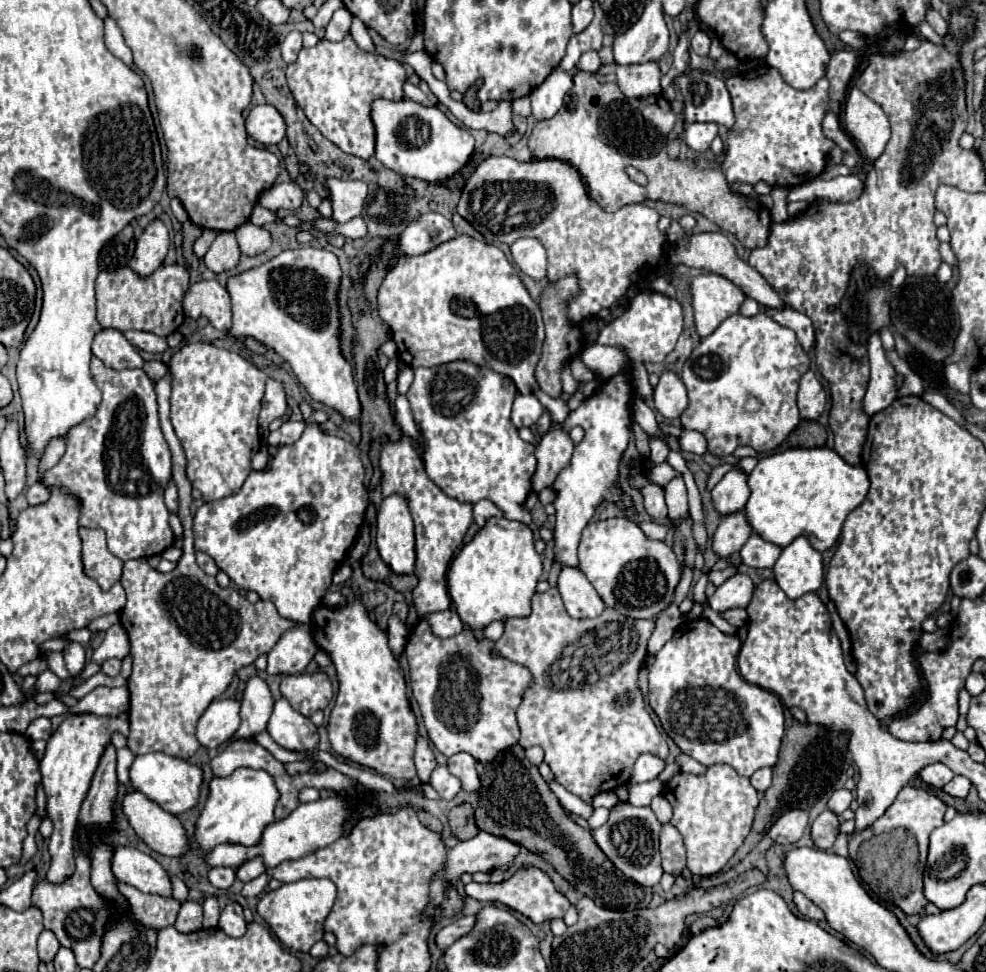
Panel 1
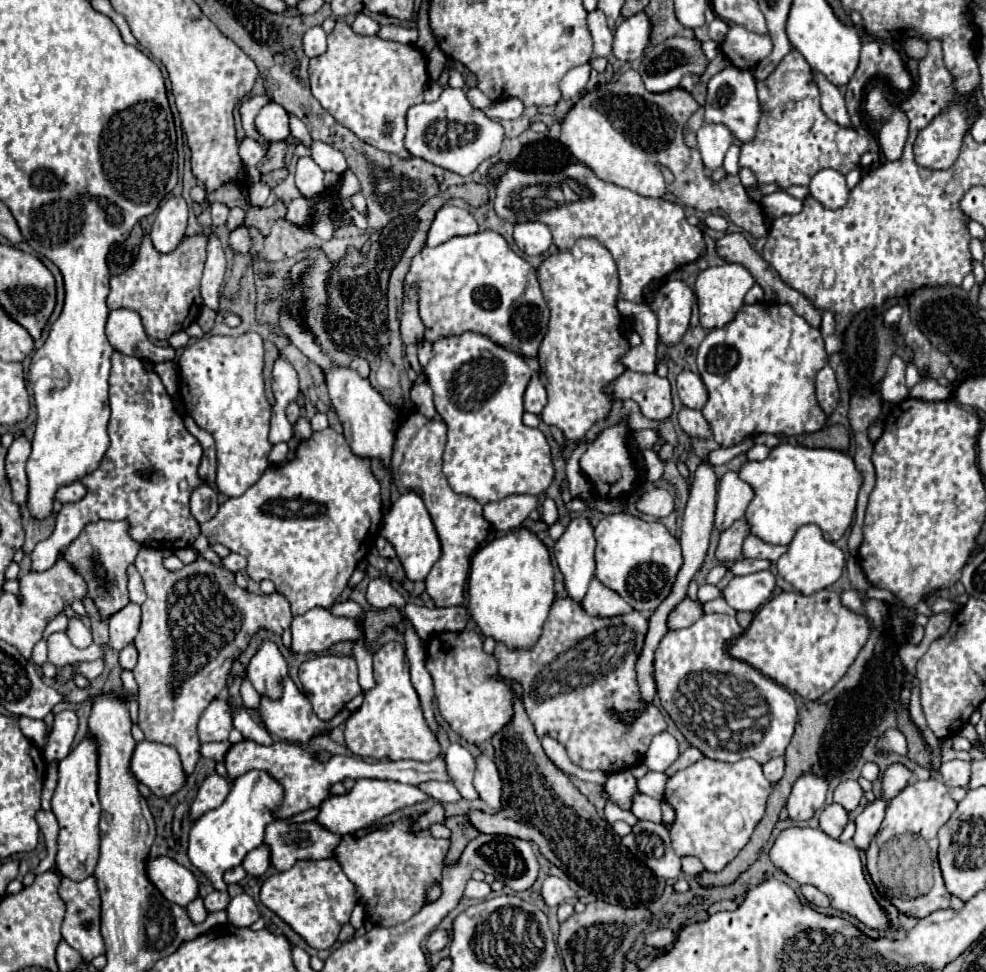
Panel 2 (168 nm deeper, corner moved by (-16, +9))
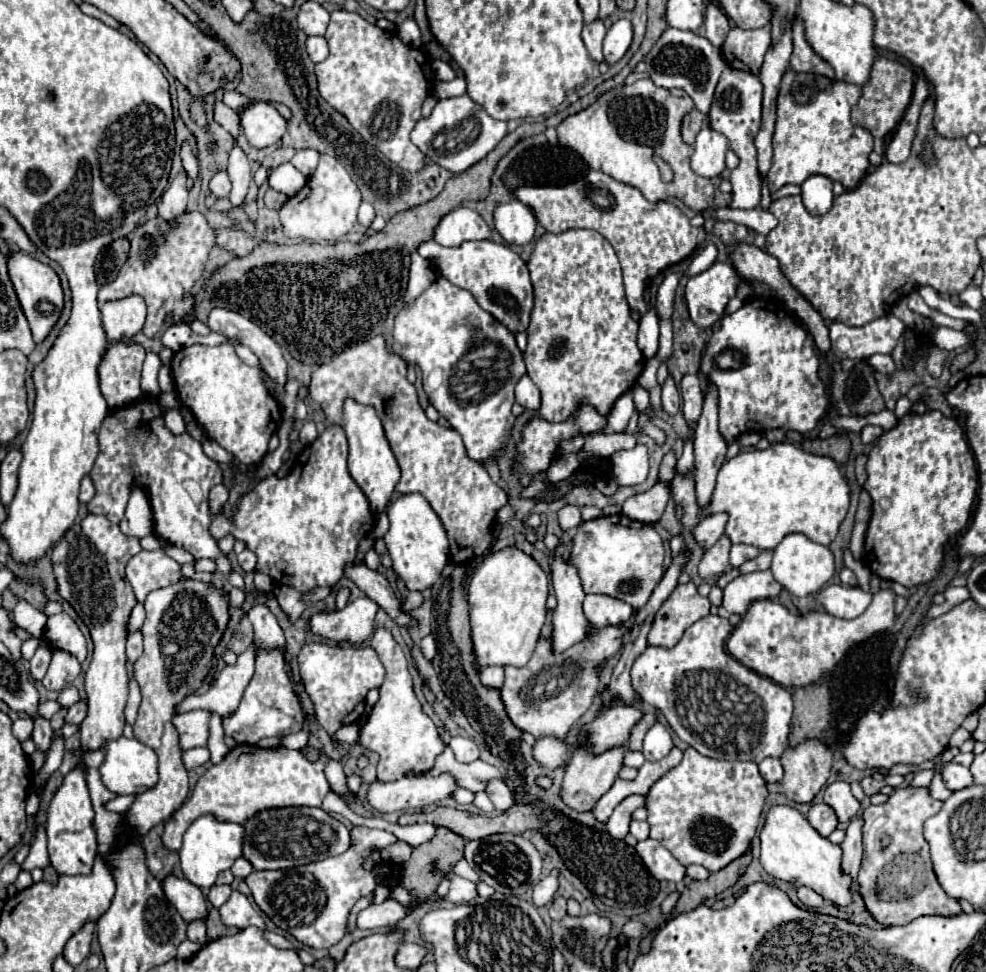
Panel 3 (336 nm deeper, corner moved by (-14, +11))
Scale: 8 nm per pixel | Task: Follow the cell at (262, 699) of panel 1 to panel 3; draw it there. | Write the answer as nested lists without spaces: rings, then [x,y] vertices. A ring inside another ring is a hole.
[[[256,602],[250,610],[248,610],[248,618],[254,624],[254,632],[256,632],[256,642],[262,648],[284,648],[284,632],[278,626],[276,616],[268,610],[266,604]]]

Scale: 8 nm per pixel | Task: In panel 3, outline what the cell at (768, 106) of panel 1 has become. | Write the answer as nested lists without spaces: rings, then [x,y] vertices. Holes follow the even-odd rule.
[[[790,70],[784,74],[778,94],[774,156],[768,172],[770,192],[776,192],[786,184],[800,186],[814,174],[840,182],[846,190],[860,184],[866,168],[870,166],[868,156],[872,152],[872,134],[866,128],[852,124],[850,118],[850,112],[858,104],[860,96],[860,86],[842,80],[830,80],[820,74],[796,74],[790,84]]]

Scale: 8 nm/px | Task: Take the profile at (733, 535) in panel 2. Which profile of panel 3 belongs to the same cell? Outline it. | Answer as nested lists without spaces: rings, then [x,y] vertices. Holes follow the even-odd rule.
[[[722,536],[708,552],[704,552],[700,566],[698,566],[698,574],[704,580],[714,580],[720,574],[724,574],[728,570],[728,552],[730,552],[732,542]]]

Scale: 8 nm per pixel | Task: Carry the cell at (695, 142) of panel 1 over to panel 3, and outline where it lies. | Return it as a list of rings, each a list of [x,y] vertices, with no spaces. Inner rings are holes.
[[[702,128],[696,136],[694,154],[692,154],[692,170],[704,178],[716,178],[724,172],[724,156],[728,150],[728,140],[724,134],[714,132],[712,128]]]

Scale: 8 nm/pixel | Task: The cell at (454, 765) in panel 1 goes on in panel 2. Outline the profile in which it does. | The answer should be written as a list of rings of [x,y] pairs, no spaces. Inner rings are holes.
[[[480,754],[476,758],[476,774],[474,774],[474,788],[484,802],[488,802],[494,810],[500,810],[500,792],[502,782],[496,770],[496,764],[486,756]]]

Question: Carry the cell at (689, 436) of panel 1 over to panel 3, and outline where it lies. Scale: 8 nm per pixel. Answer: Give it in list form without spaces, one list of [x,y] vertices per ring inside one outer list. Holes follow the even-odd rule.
[[[668,376],[662,384],[662,408],[668,414],[680,414],[680,394],[672,376]]]

